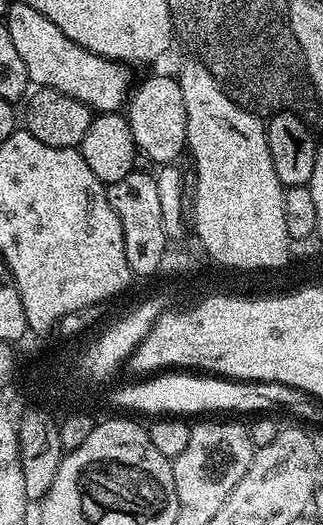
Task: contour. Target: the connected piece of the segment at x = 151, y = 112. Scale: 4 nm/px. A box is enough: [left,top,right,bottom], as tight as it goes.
[126,76,186,166]

